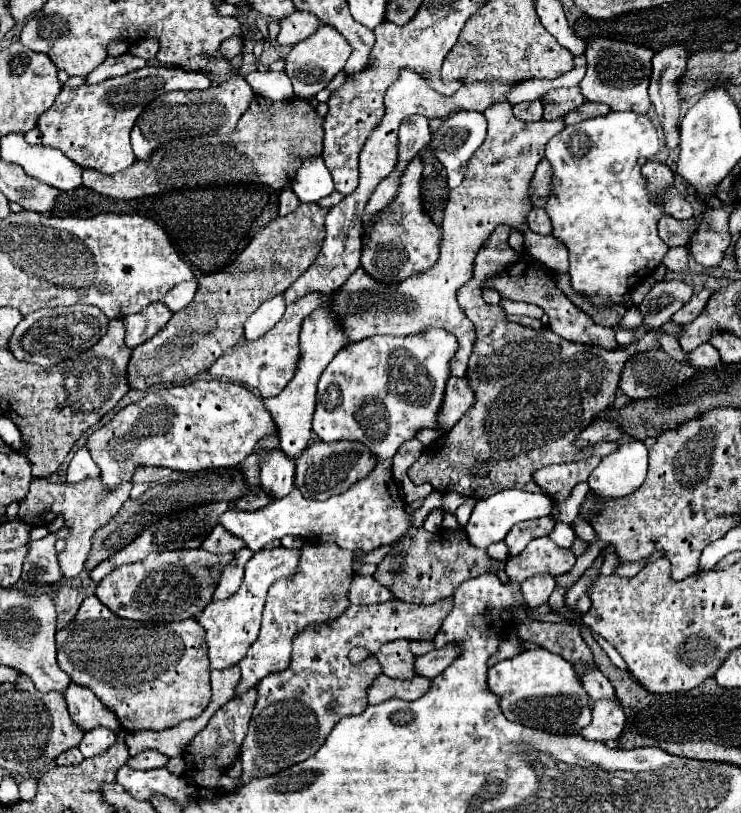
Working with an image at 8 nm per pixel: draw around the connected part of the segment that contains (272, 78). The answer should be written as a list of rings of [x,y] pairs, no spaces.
[[[253,71],[245,79],[251,85],[251,89],[265,99],[283,101],[293,97],[293,87],[285,71],[265,71],[265,73]]]

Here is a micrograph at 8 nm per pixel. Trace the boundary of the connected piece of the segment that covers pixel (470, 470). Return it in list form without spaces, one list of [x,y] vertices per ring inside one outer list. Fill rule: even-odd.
[[[509,227],[493,231],[475,259],[473,279],[457,293],[461,309],[477,329],[465,375],[475,391],[475,403],[449,433],[425,447],[423,455],[407,469],[415,485],[429,483],[439,493],[457,491],[471,499],[485,499],[501,489],[515,487],[547,495],[533,479],[539,467],[613,453],[617,443],[601,441],[595,447],[577,449],[573,441],[597,411],[611,405],[625,361],[637,351],[659,347],[655,333],[647,333],[625,351],[607,351],[571,343],[547,327],[535,331],[509,323],[505,309],[501,305],[487,305],[479,293],[479,279],[487,279],[519,259],[507,243],[509,231]]]

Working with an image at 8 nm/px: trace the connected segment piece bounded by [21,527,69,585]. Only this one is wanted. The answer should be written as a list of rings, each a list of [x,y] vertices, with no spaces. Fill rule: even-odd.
[[[63,527],[57,533],[49,533],[45,539],[31,541],[29,553],[23,563],[23,583],[35,583],[35,585],[49,585],[63,579],[61,569],[57,567],[57,551],[55,541],[57,537],[67,537],[69,531]]]

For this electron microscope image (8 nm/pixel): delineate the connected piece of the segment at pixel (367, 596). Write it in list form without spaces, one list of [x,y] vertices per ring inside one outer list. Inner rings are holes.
[[[355,577],[349,589],[349,599],[353,605],[369,605],[389,601],[393,599],[393,595],[373,577]]]

